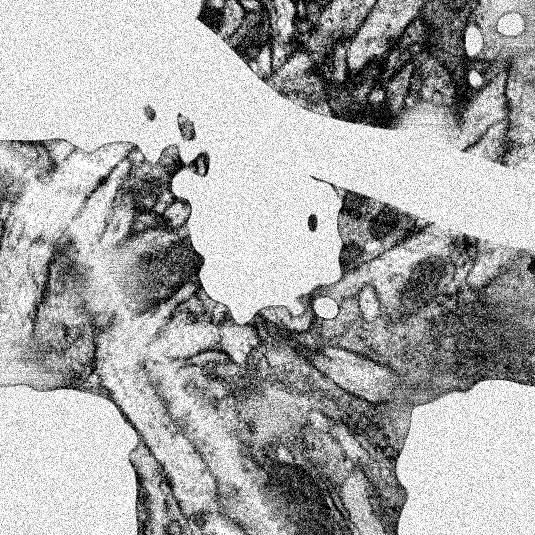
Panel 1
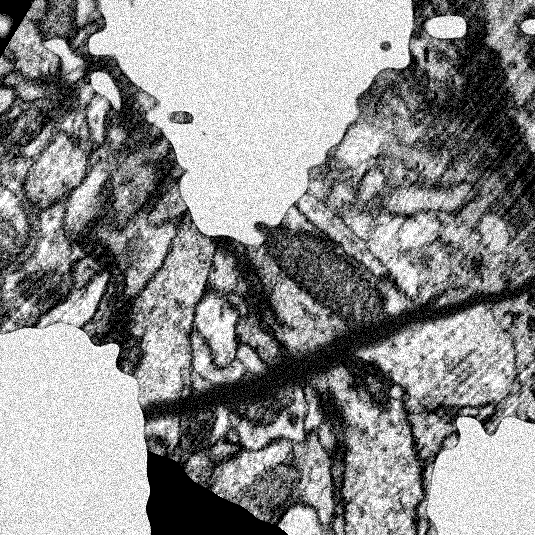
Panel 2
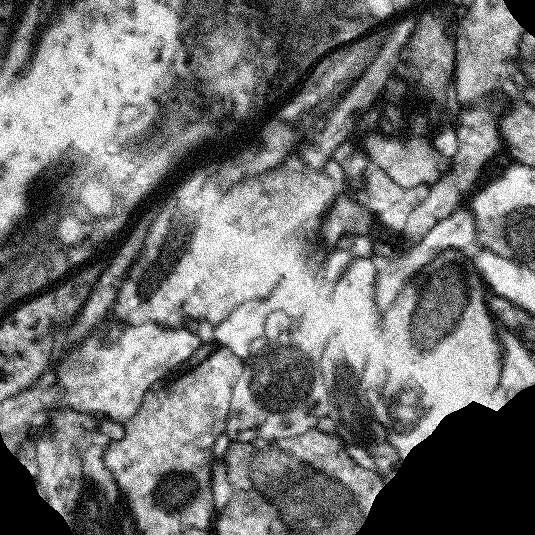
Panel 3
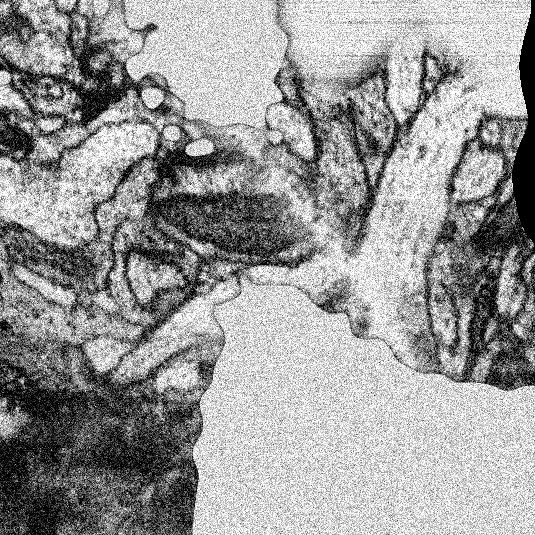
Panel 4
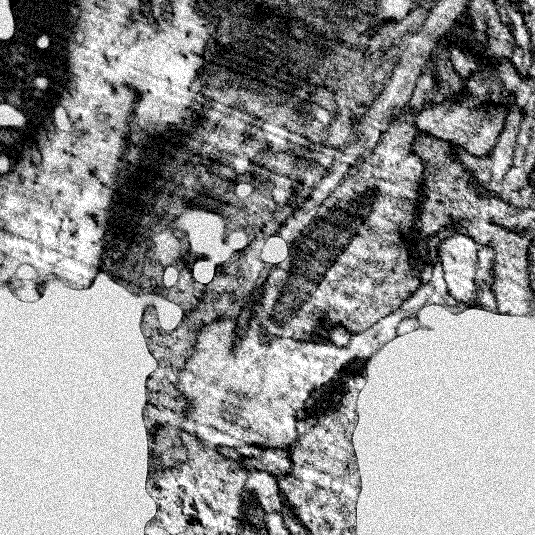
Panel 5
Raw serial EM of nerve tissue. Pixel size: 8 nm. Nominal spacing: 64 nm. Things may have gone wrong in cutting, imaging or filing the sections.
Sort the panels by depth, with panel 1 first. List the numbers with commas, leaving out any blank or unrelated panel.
1, 4, 2, 5, 3

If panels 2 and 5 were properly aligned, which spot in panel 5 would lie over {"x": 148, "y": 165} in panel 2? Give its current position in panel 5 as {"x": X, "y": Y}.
{"x": 478, "y": 89}

